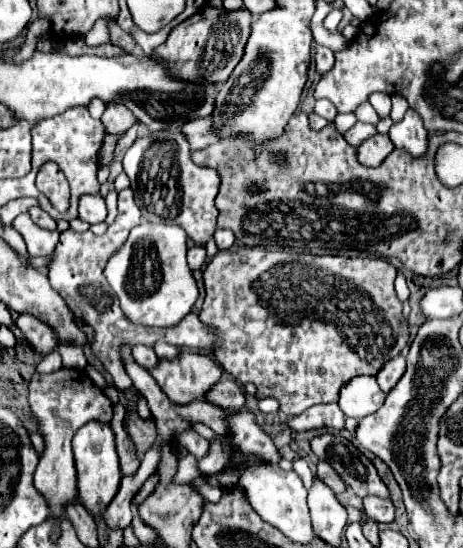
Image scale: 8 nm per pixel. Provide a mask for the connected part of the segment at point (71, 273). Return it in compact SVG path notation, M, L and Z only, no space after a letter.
M124 189L118 193L118 217L114 221L114 225L108 227L108 231L102 237L92 235L90 231L84 233L76 233L72 229L60 233L60 241L54 249L54 259L50 263L50 285L54 291L58 291L62 295L62 299L66 301L66 305L70 307L70 311L76 317L82 317L90 327L94 327L96 331L96 339L92 345L94 355L102 361L104 369L110 373L112 383L116 389L124 391L128 387L132 387L130 377L124 371L124 363L120 357L118 347L122 343L128 345L136 345L136 343L144 343L148 347L152 347L154 341L164 339L166 343L170 341L190 341L190 343L170 343L176 347L190 347L190 349L206 349L206 351L214 351L218 337L214 335L214 331L210 327L206 327L196 313L188 313L178 325L174 327L166 327L166 329L150 329L146 325L134 325L120 309L118 305L118 297L116 293L110 289L106 277L104 277L104 267L106 261L110 259L110 253L114 253L114 249L122 247L130 229L134 229L134 225L140 225L140 209L134 203L134 193L132 189Z

